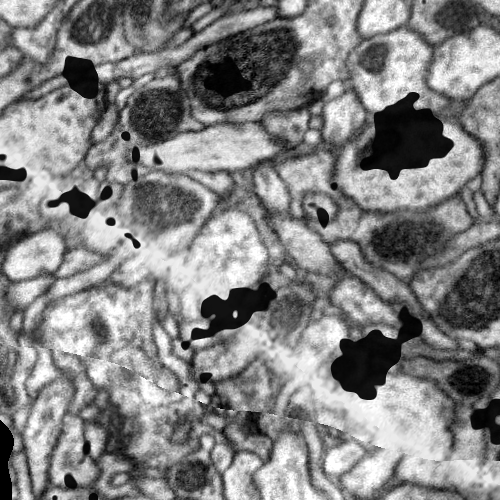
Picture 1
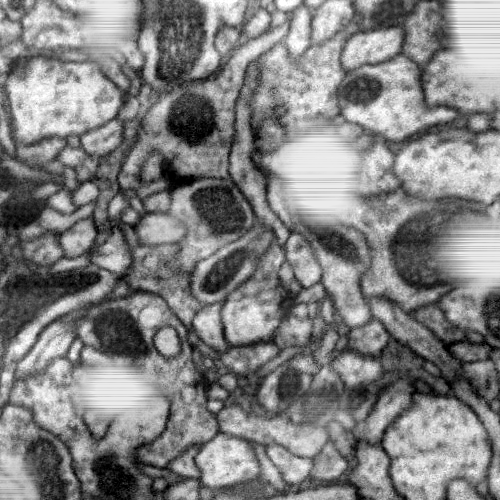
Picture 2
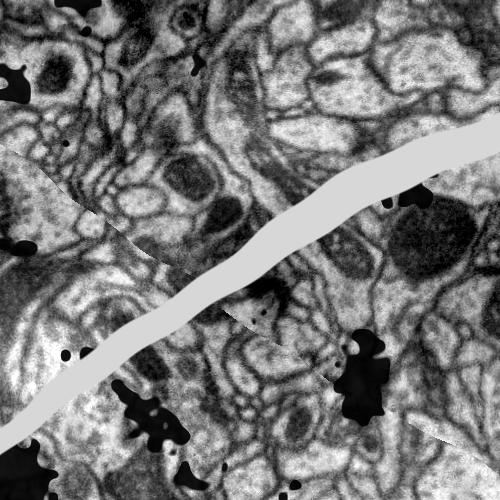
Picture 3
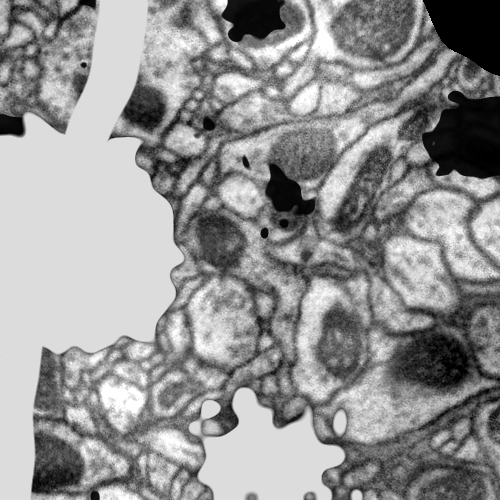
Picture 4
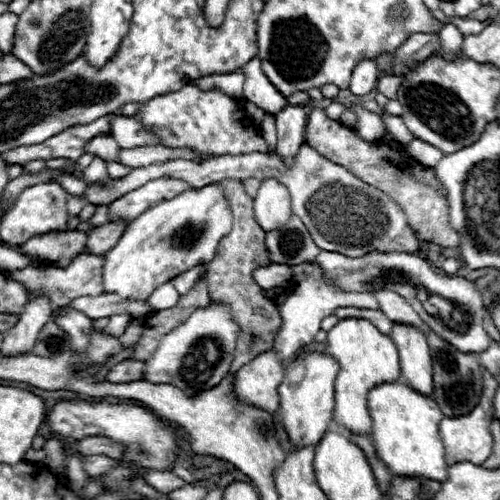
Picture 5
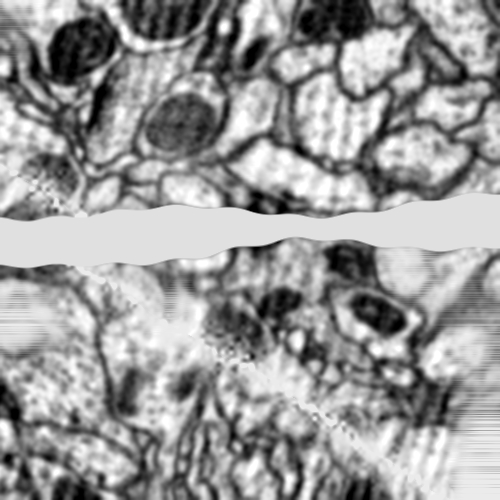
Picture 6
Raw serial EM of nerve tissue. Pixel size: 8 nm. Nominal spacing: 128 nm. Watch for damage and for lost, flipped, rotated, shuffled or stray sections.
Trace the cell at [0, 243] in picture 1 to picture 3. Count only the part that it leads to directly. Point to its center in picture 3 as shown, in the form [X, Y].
[0, 124]

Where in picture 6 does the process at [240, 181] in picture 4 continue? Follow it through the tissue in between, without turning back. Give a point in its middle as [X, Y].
[191, 192]

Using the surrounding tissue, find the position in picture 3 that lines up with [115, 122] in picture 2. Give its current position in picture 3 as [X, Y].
[86, 102]

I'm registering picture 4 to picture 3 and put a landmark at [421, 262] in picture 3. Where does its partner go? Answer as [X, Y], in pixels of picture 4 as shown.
[399, 386]

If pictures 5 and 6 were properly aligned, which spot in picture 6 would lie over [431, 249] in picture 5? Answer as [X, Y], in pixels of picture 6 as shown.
[212, 48]

